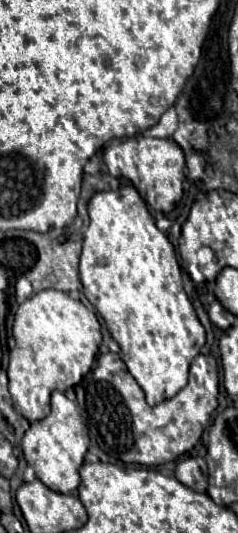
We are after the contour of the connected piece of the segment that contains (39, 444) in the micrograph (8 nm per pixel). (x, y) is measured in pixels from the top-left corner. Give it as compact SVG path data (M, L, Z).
M59 391L51 395L51 413L45 419L35 421L21 439L23 455L27 463L35 469L37 479L57 493L73 493L79 487L79 469L83 465L87 447L89 435L77 405Z

